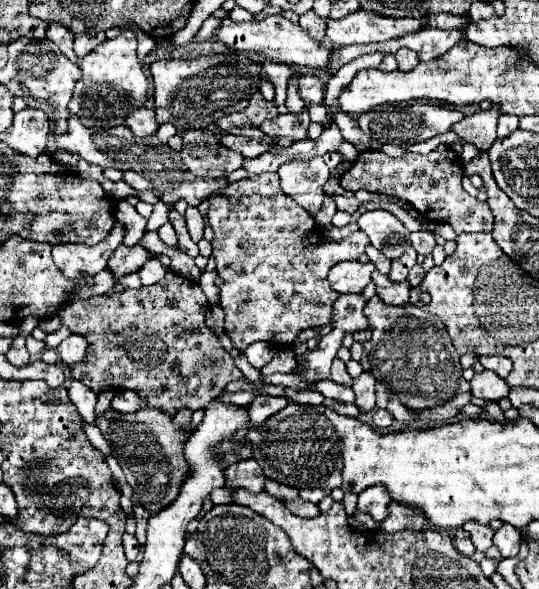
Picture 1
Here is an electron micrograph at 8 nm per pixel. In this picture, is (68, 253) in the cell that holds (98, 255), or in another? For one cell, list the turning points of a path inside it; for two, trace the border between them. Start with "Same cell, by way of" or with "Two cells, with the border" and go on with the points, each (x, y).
Same cell, by way of (82, 253)

